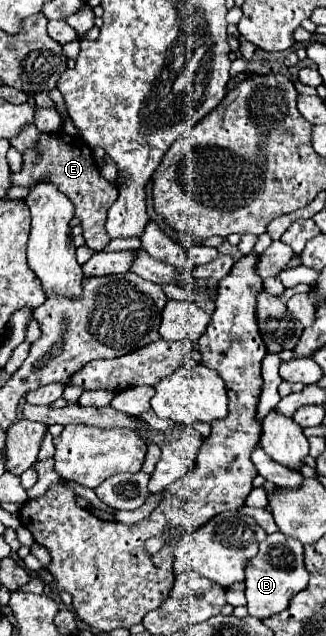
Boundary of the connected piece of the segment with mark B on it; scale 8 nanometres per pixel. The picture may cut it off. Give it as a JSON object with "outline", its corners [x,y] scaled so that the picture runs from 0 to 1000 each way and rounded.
{"outline":[[[834,838],[804,851],[791,876],[755,895],[755,942],[761,964],[791,973],[822,973],[865,958],[883,958],[896,939],[945,920],[945,898],[933,888],[933,860],[914,847],[883,844],[871,838]]]}

